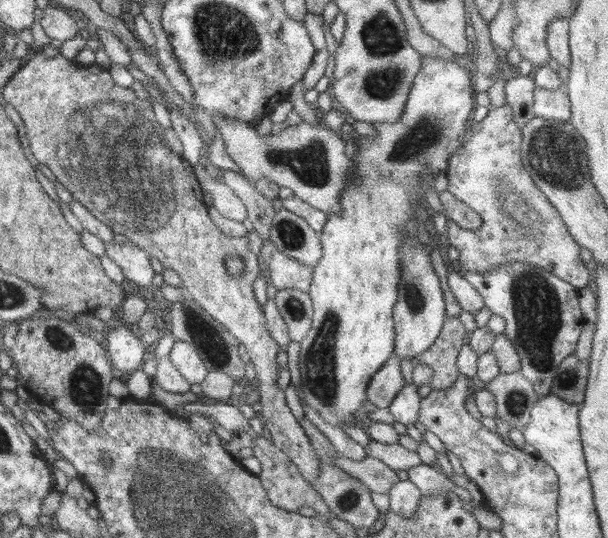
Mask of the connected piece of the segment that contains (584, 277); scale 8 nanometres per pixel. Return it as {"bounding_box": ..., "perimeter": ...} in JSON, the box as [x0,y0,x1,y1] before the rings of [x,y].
{"bounding_box":[445,103,590,288],"perimeter":[[[507,103],[501,107],[491,108],[482,121],[475,122],[467,129],[463,143],[449,160],[445,172],[449,182],[448,190],[459,201],[472,207],[473,211],[481,216],[482,224],[477,229],[463,229],[448,219],[446,229],[448,242],[459,251],[460,267],[467,271],[487,273],[488,269],[512,261],[526,261],[554,273],[575,288],[590,286],[589,271],[585,268],[585,262],[579,258],[580,245],[571,237],[559,212],[535,185],[530,173],[522,164],[521,141],[522,129],[514,120],[512,109]]]}

